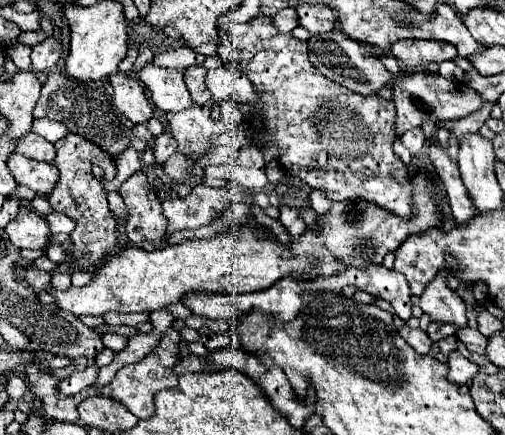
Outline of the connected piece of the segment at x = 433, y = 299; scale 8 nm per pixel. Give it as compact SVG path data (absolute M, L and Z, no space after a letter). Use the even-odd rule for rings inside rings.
M440 273L430 281L420 297L420 307L424 313L432 317L432 321L442 321L442 323L452 323L458 329L466 329L468 319L466 319L466 305L464 301L446 285L448 273Z

